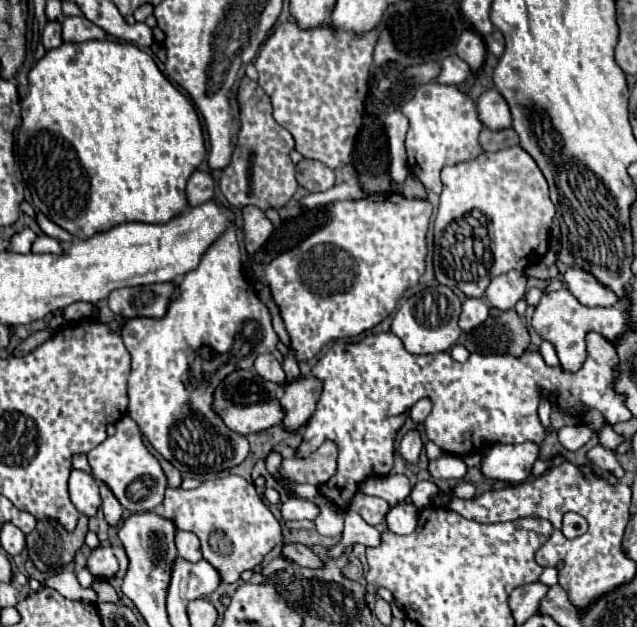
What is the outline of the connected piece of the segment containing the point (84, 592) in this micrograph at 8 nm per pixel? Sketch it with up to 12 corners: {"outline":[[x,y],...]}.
{"outline":[[63,569],[47,585],[63,597],[97,603],[91,587],[81,587],[75,573]]}

